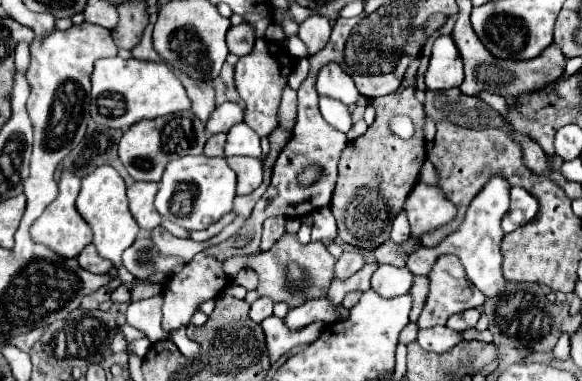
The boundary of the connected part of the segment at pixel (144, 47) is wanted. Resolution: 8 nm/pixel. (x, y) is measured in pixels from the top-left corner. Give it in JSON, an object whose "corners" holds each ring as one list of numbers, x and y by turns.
{"corners":[[149,25,143,33,143,39,139,41,139,45,131,51,135,59,149,59,149,61,161,61,161,57,155,53,153,49,153,43,151,43,151,31,153,31,153,25]]}

